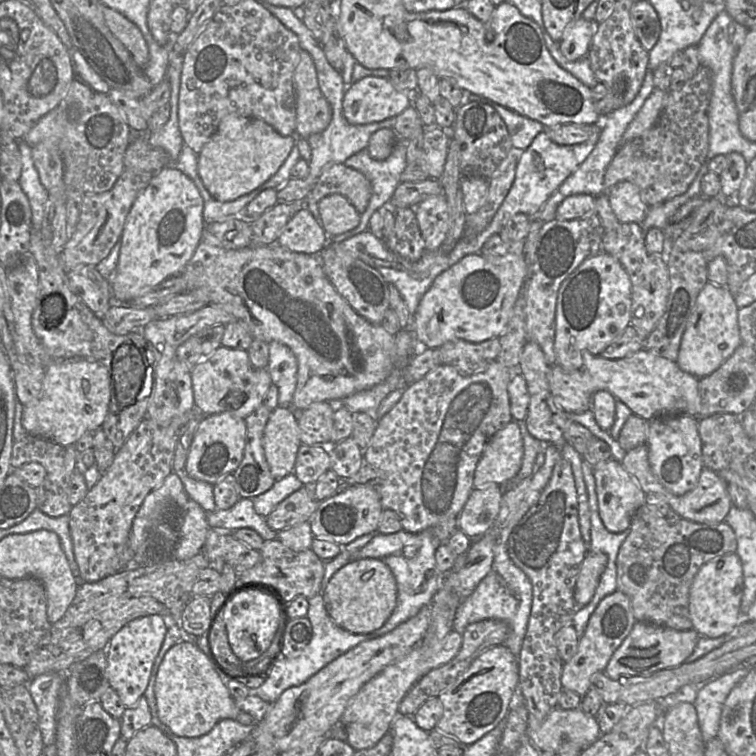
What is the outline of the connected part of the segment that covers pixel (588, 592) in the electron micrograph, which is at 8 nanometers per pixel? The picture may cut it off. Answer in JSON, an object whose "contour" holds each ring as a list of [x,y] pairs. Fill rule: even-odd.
{"contour":[[[587,552],[574,589],[578,608],[586,606],[592,600],[607,563],[608,557],[605,553]]]}

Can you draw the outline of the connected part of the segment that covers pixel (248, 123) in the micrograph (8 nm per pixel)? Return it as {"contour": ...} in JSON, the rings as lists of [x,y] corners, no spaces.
{"contour":[[[229,114],[198,154],[198,172],[210,194],[219,201],[233,201],[268,181],[296,145],[293,136],[283,136],[258,118]]]}

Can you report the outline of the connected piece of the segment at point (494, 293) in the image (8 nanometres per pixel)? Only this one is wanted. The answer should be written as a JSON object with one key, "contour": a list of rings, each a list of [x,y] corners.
{"contour":[[[523,254],[504,257],[466,255],[436,277],[412,315],[419,346],[439,349],[452,340],[479,343],[498,338],[513,315],[527,275],[528,265]]]}

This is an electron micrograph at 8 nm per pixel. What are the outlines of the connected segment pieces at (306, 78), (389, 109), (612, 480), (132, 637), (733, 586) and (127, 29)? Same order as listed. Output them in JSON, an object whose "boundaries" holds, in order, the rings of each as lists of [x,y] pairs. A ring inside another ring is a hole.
{"boundaries":[[[[301,49],[300,61],[294,72],[294,87],[296,93],[296,132],[299,137],[307,140],[313,134],[323,132],[330,124],[333,110],[320,90],[317,71],[311,55]]],[[[366,76],[347,85],[343,116],[348,123],[363,125],[395,118],[412,105],[412,95],[397,90],[387,79]]],[[[614,459],[593,467],[593,475],[598,512],[604,526],[612,533],[628,530],[634,513],[645,504],[646,493]]],[[[148,615],[128,622],[109,641],[105,649],[109,684],[126,707],[135,706],[143,697],[166,633],[166,619],[160,615]]],[[[728,554],[704,564],[695,575],[689,593],[689,612],[695,630],[700,636],[717,638],[731,634],[743,622],[743,568],[740,558]]],[[[101,4],[101,12],[111,33],[122,42],[135,63],[144,69],[148,63],[149,52],[139,28],[124,15],[104,4]]]]}

